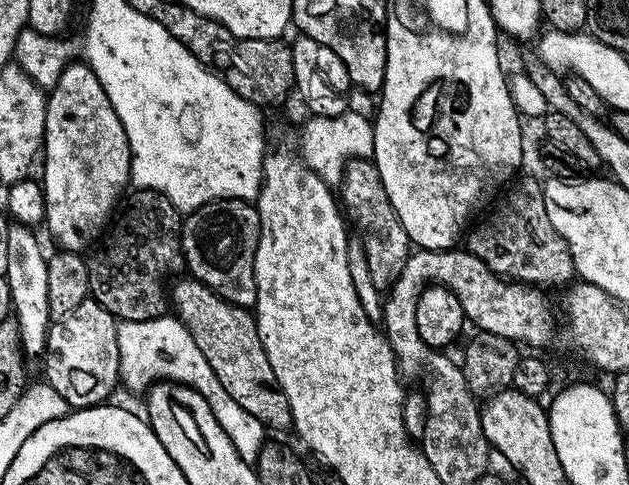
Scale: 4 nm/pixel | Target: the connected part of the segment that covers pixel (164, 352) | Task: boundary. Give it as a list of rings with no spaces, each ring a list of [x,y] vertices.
[[[163,316],[143,322],[119,321],[118,373],[121,385],[130,390],[145,391],[155,380],[169,380],[201,390],[208,408],[212,408],[220,428],[231,435],[242,459],[251,464],[257,463],[258,453],[264,445],[264,427],[256,416],[244,412],[244,408],[240,408],[240,404],[236,404],[236,400],[232,400],[232,396],[228,396],[228,392],[224,392],[224,388],[215,382],[208,360],[204,360],[204,352],[196,348],[188,328],[177,317]]]

